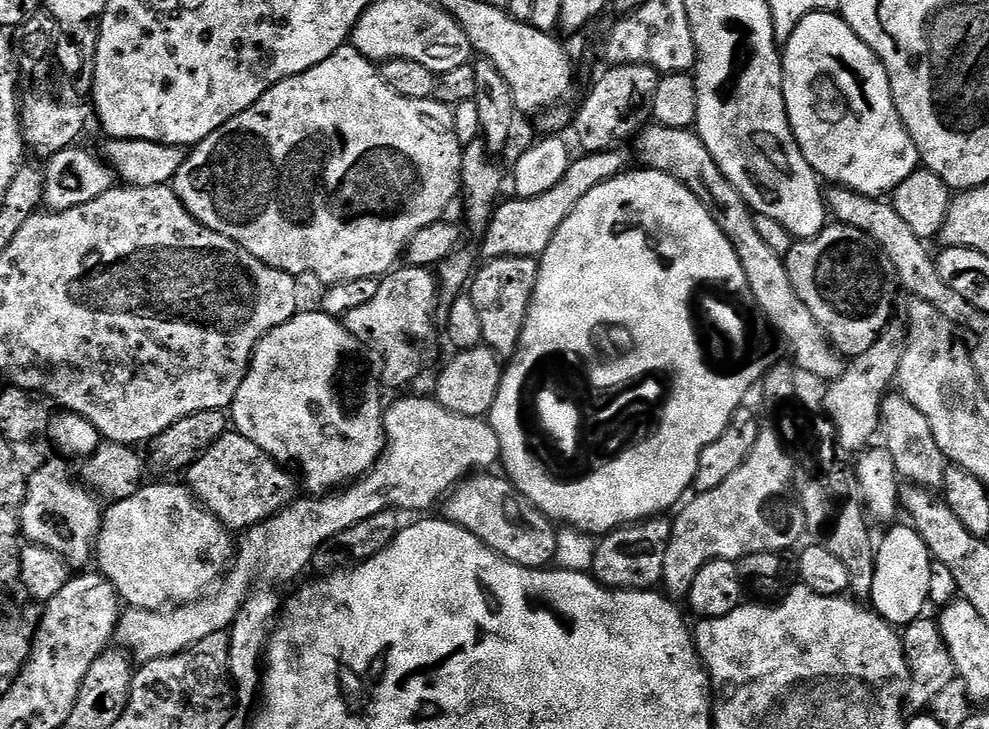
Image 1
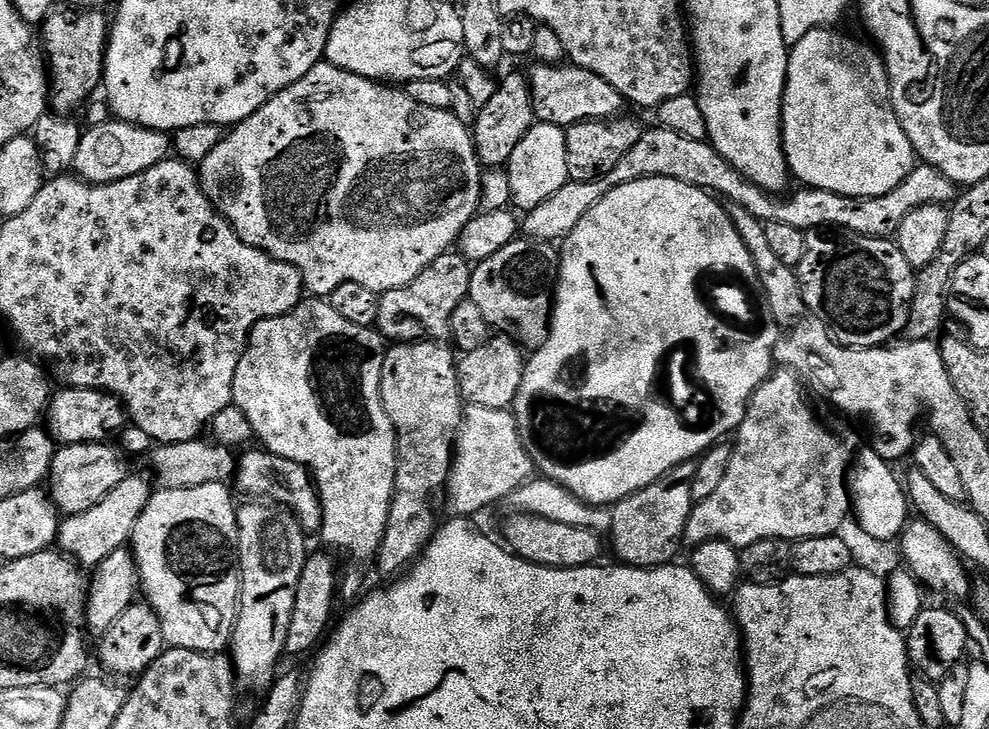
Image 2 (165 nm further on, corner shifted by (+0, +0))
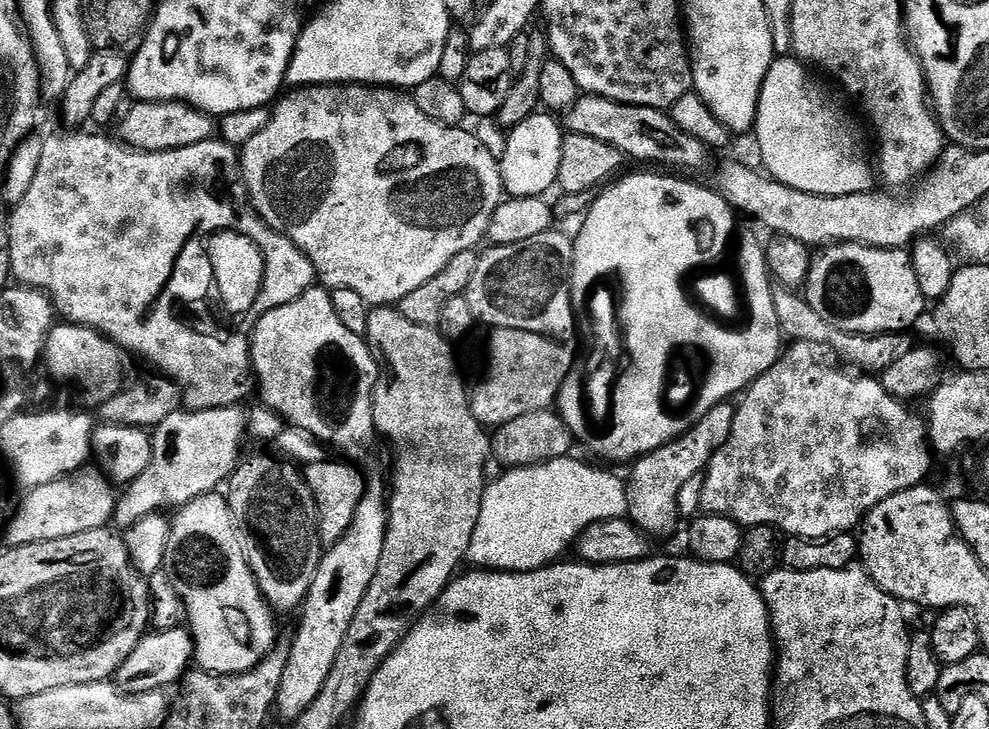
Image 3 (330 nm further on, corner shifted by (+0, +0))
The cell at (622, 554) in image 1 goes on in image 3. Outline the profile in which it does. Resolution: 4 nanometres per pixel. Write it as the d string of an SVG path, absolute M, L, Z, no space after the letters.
M725 402L714 406L689 432L683 432L677 440L664 444L658 450L647 452L631 465L632 473L626 476L628 490L627 519L631 520L645 536L672 536L676 523L681 523L678 514L678 490L689 478L701 475L707 469L712 456L730 438L736 421L737 405Z

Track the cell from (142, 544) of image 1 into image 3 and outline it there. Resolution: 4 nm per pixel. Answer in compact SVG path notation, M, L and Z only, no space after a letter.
M220 494L199 496L194 502L175 509L168 525L164 566L165 576L174 584L184 603L186 627L194 642L194 664L201 672L212 672L216 676L229 676L249 672L276 644L276 620L274 609L264 599L258 582L248 565L240 535L234 518L230 514L227 499Z

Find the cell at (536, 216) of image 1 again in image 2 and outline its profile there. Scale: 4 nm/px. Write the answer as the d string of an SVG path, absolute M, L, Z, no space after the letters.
M653 126L649 132L648 129L641 131L638 142L634 142L634 147L627 152L626 158L622 158L622 162L618 162L618 166L614 170L610 170L610 174L590 182L566 183L552 197L546 198L541 205L528 210L522 220L523 235L546 244L563 242L574 230L574 226L578 226L578 222L582 222L582 218L586 218L586 214L590 214L590 210L594 210L594 206L598 206L598 202L602 202L602 198L606 198L606 194L610 194L610 190L614 190L618 186L626 186L626 182L638 182L642 178L674 178L678 182L686 182L686 186L700 188L703 192L709 193L721 201L737 204L750 210L750 214L754 214L754 218L765 222L786 222L786 226L798 226L805 230L843 230L859 236L879 236L881 238L891 237L897 232L902 226L902 218L906 218L906 214L910 214L910 210L918 210L918 206L930 206L931 204L948 206L958 195L957 185L953 184L950 178L946 178L946 174L927 166L917 166L898 187L890 190L890 194L843 196L804 186L799 189L801 192L781 198L779 195L762 190L757 184L747 180L738 170L734 170L734 166L730 166L730 162L726 162L726 158L722 158L722 154L718 154L715 146L708 143L707 140L682 138L682 134L674 134L674 130Z

